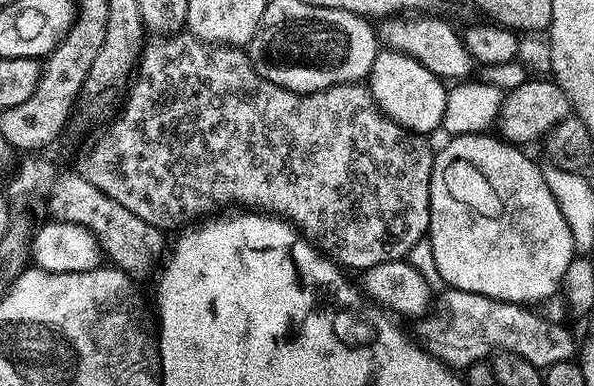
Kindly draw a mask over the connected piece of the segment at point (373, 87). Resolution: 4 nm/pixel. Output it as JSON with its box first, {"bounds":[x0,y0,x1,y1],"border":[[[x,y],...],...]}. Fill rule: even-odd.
{"bounds":[367,50,446,133],"border":[[[378,50],[367,76],[367,88],[378,109],[400,127],[418,133],[430,133],[429,131],[441,127],[445,112],[446,84],[423,64],[407,57],[402,51]]]}

